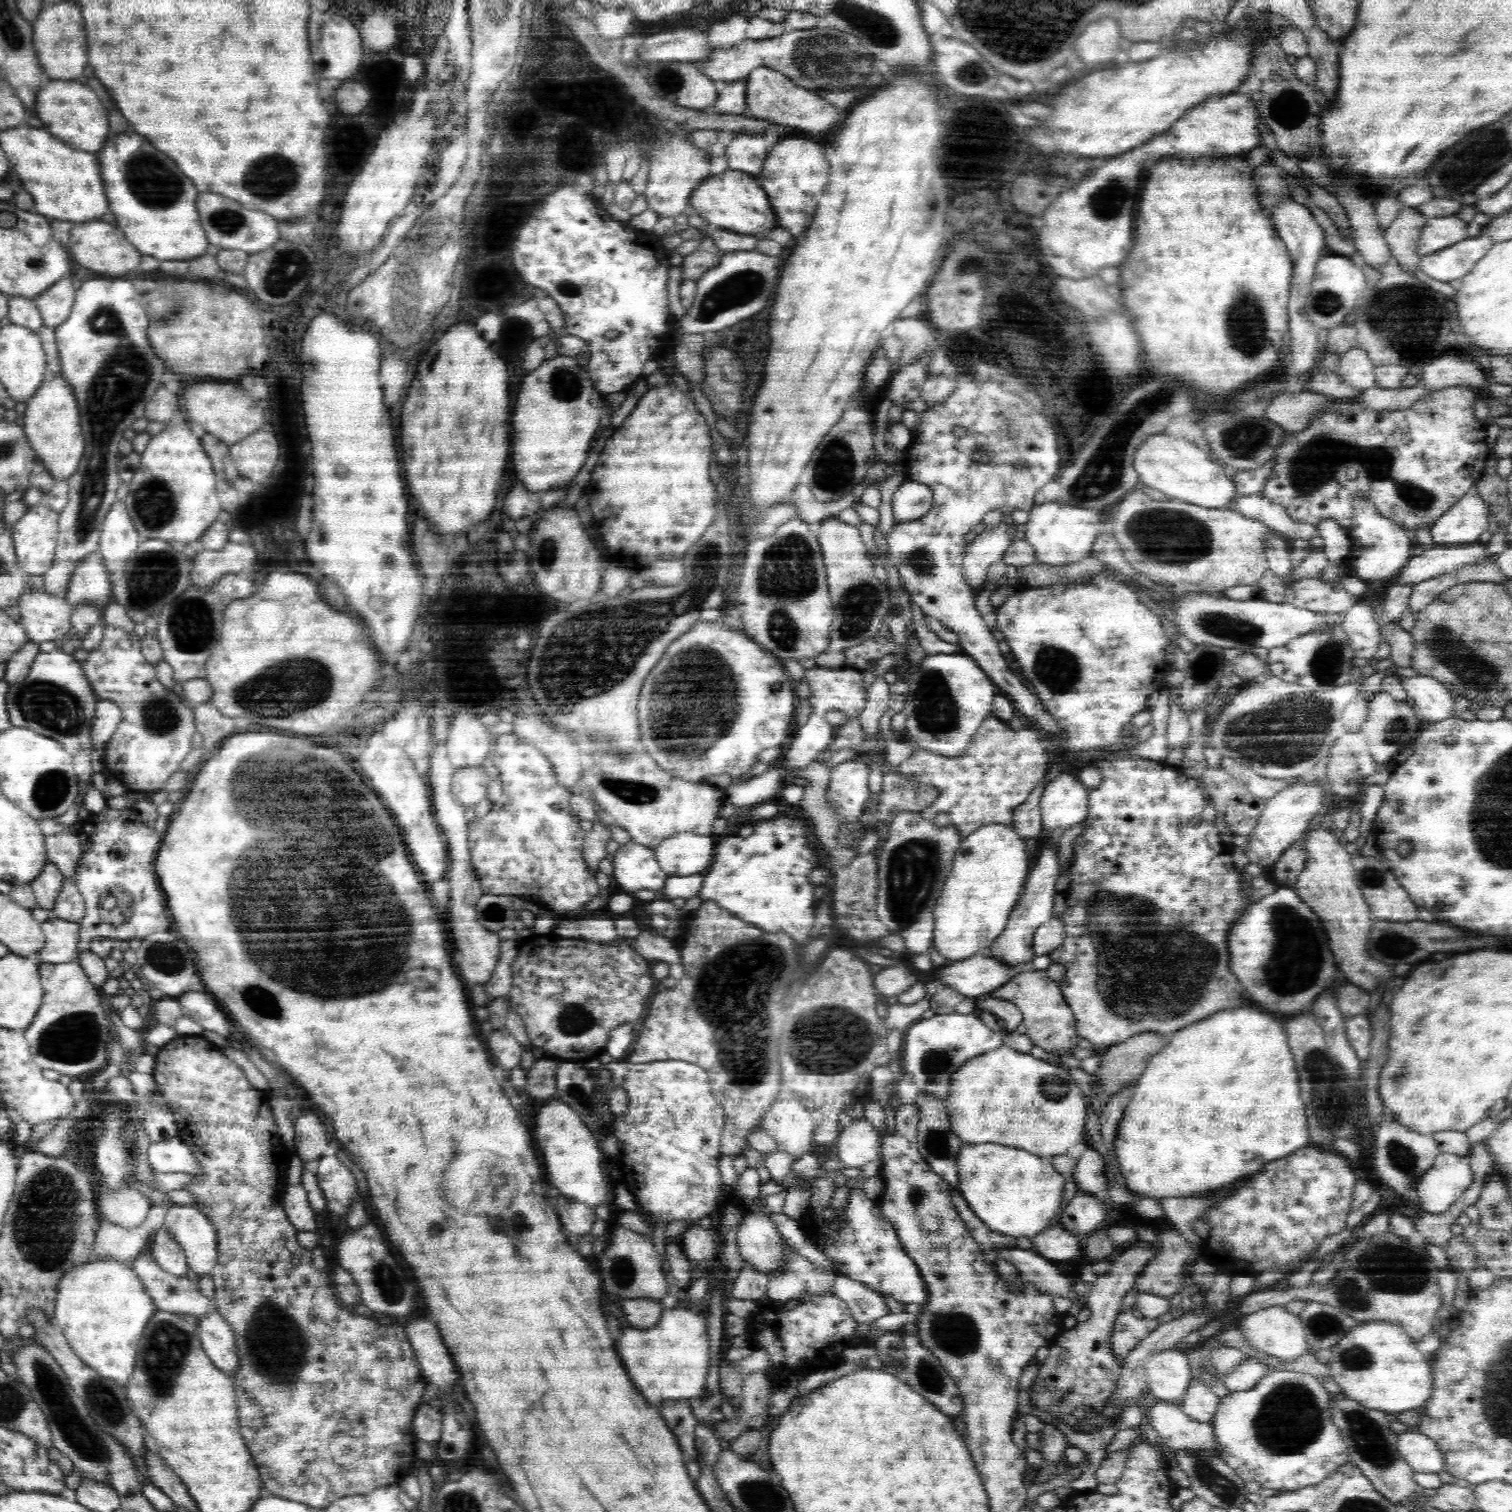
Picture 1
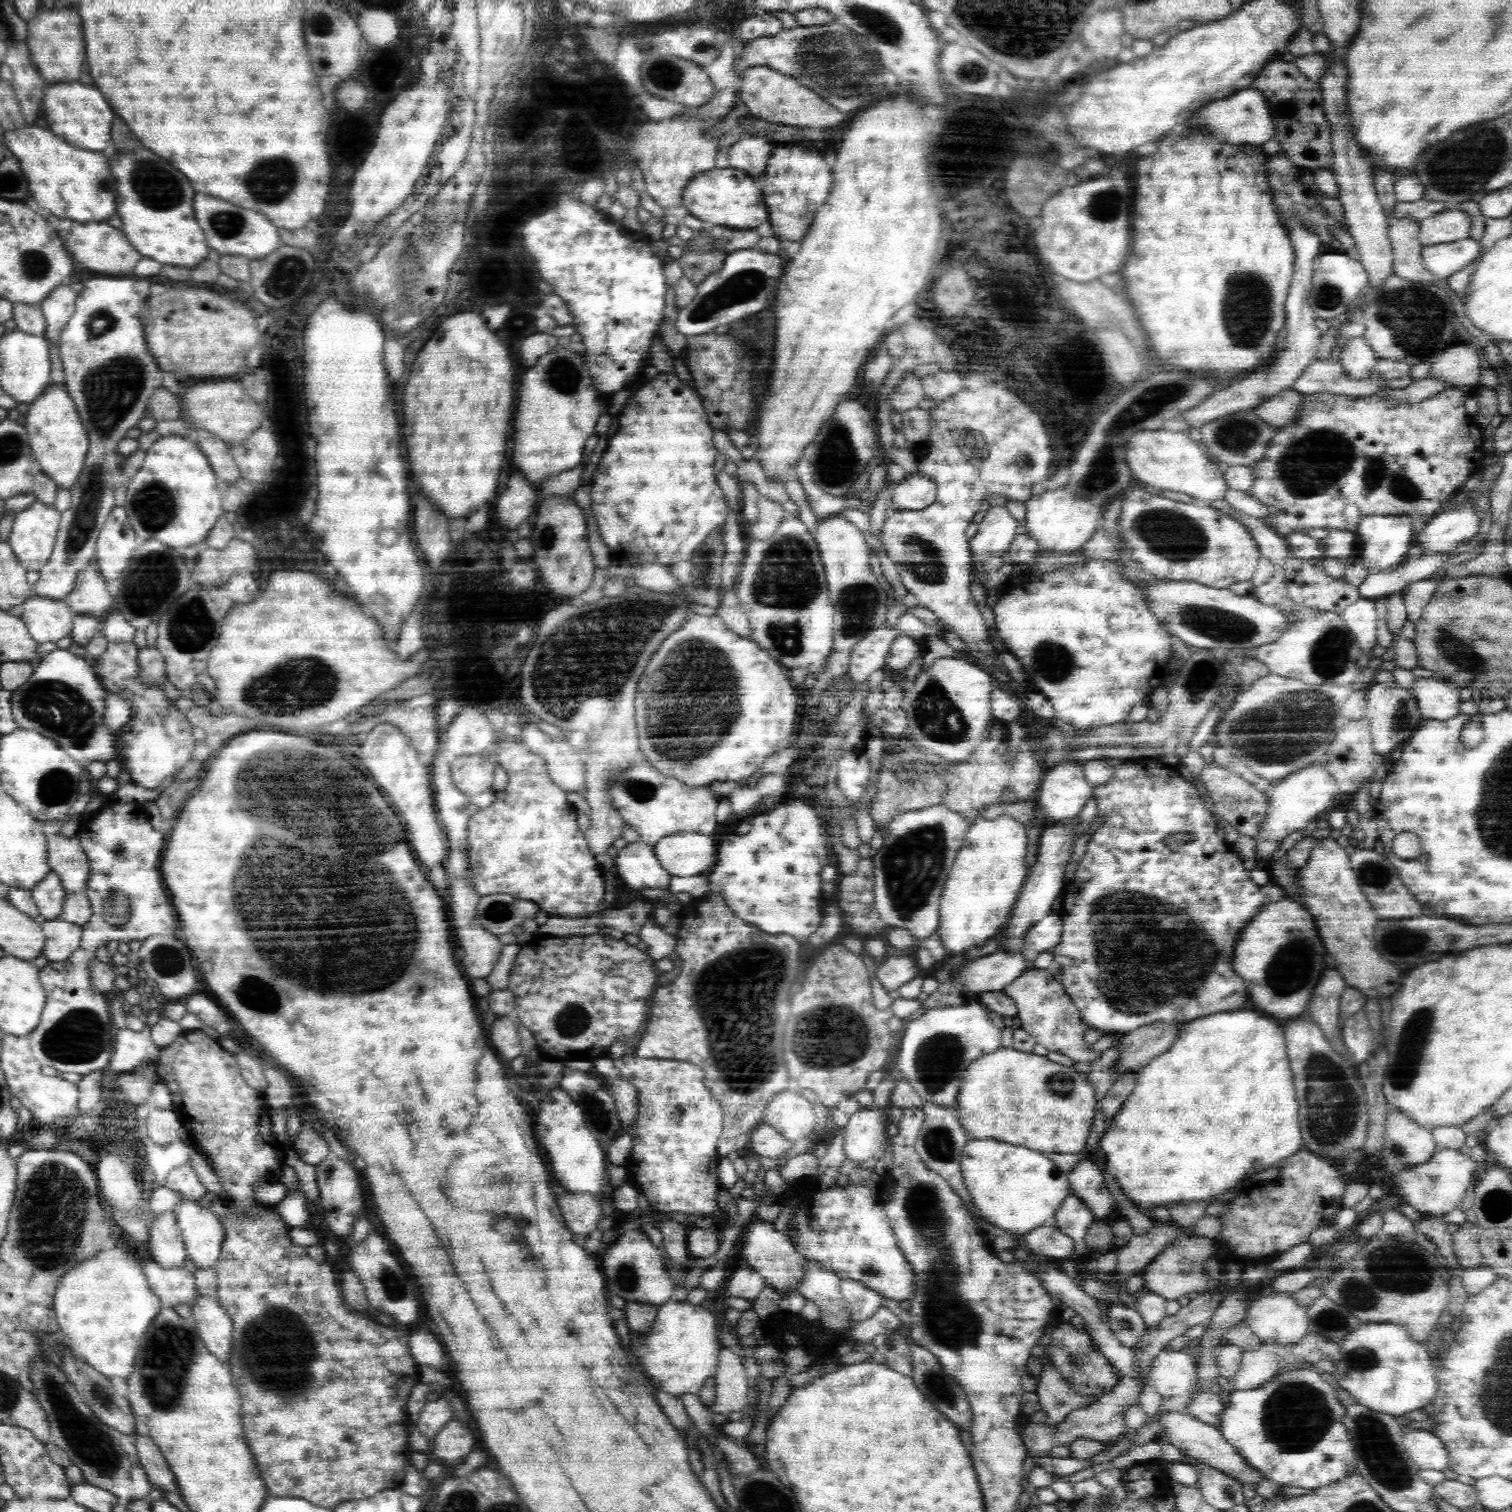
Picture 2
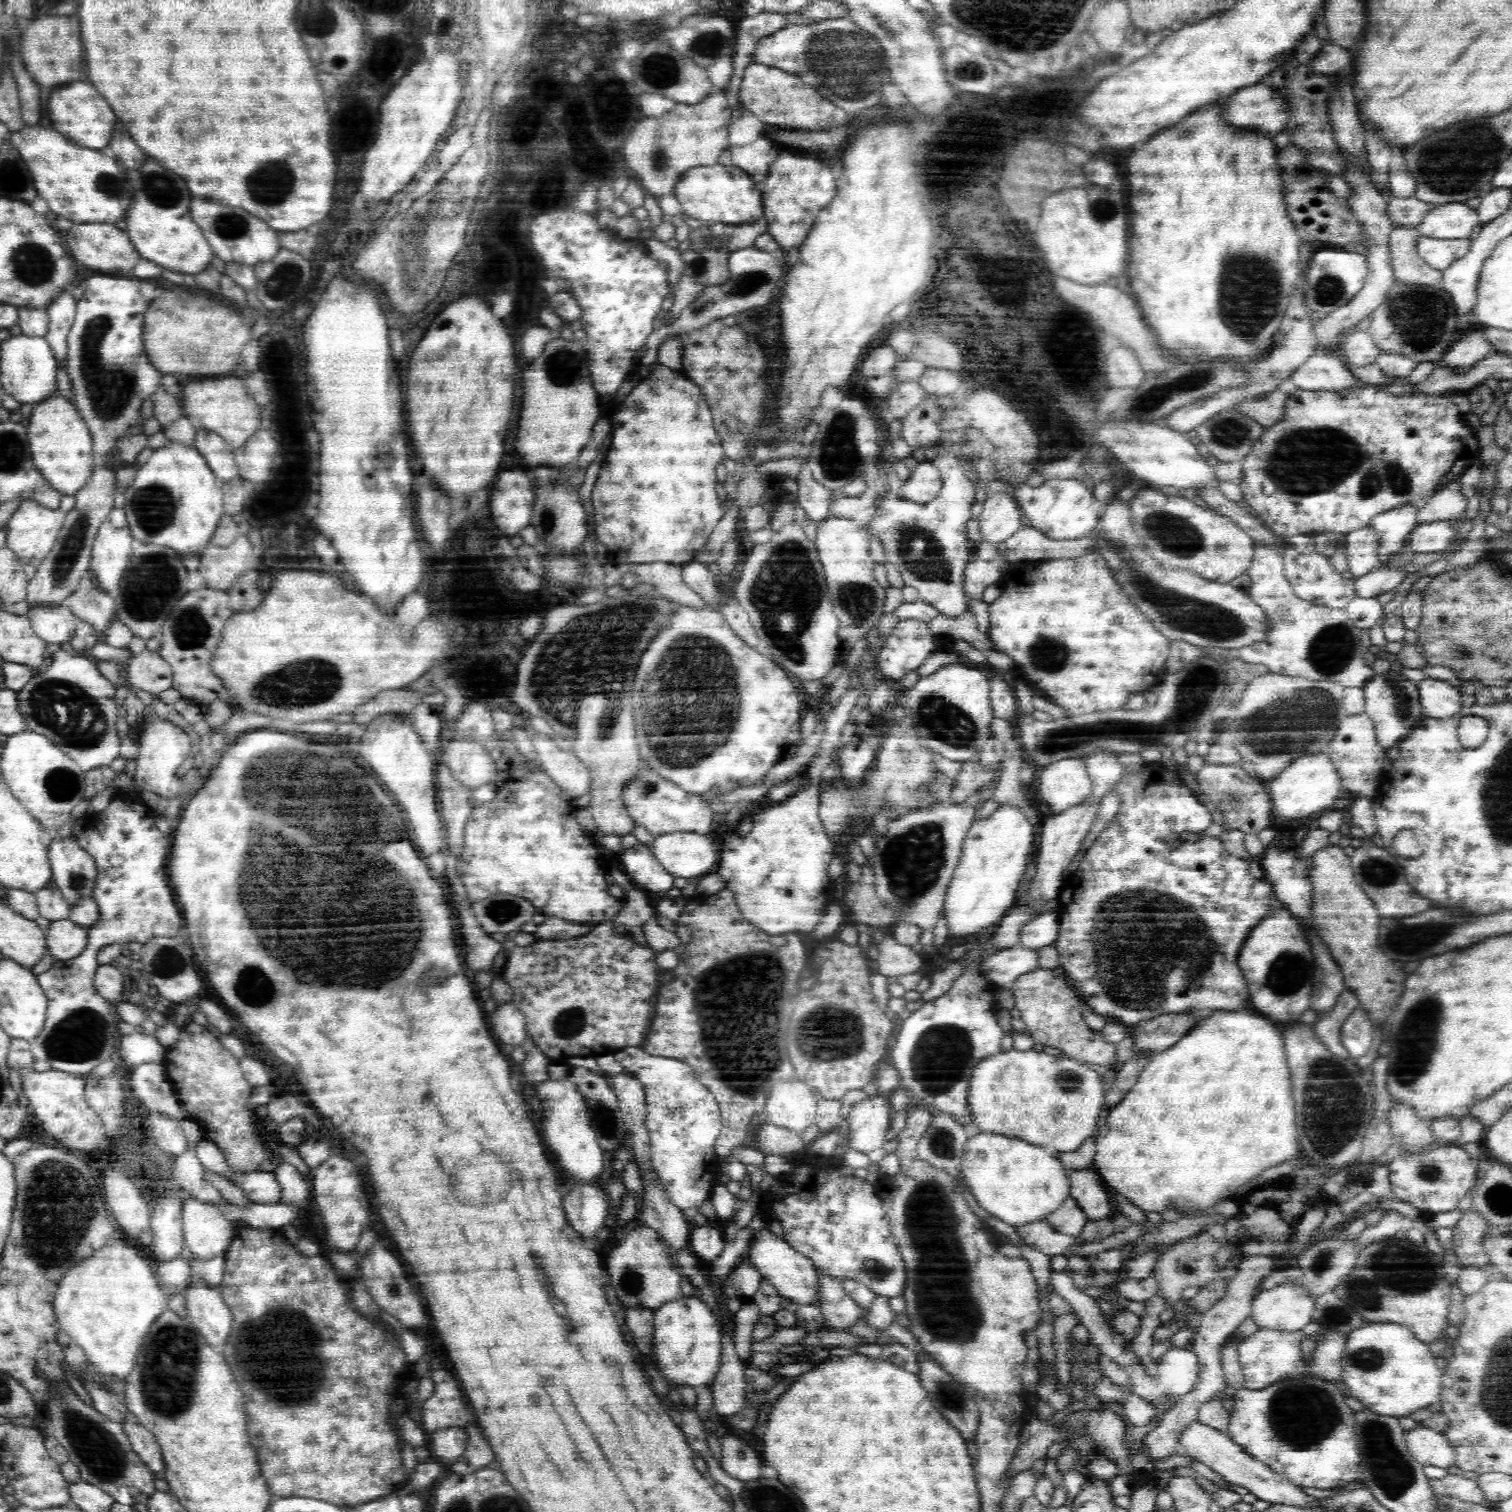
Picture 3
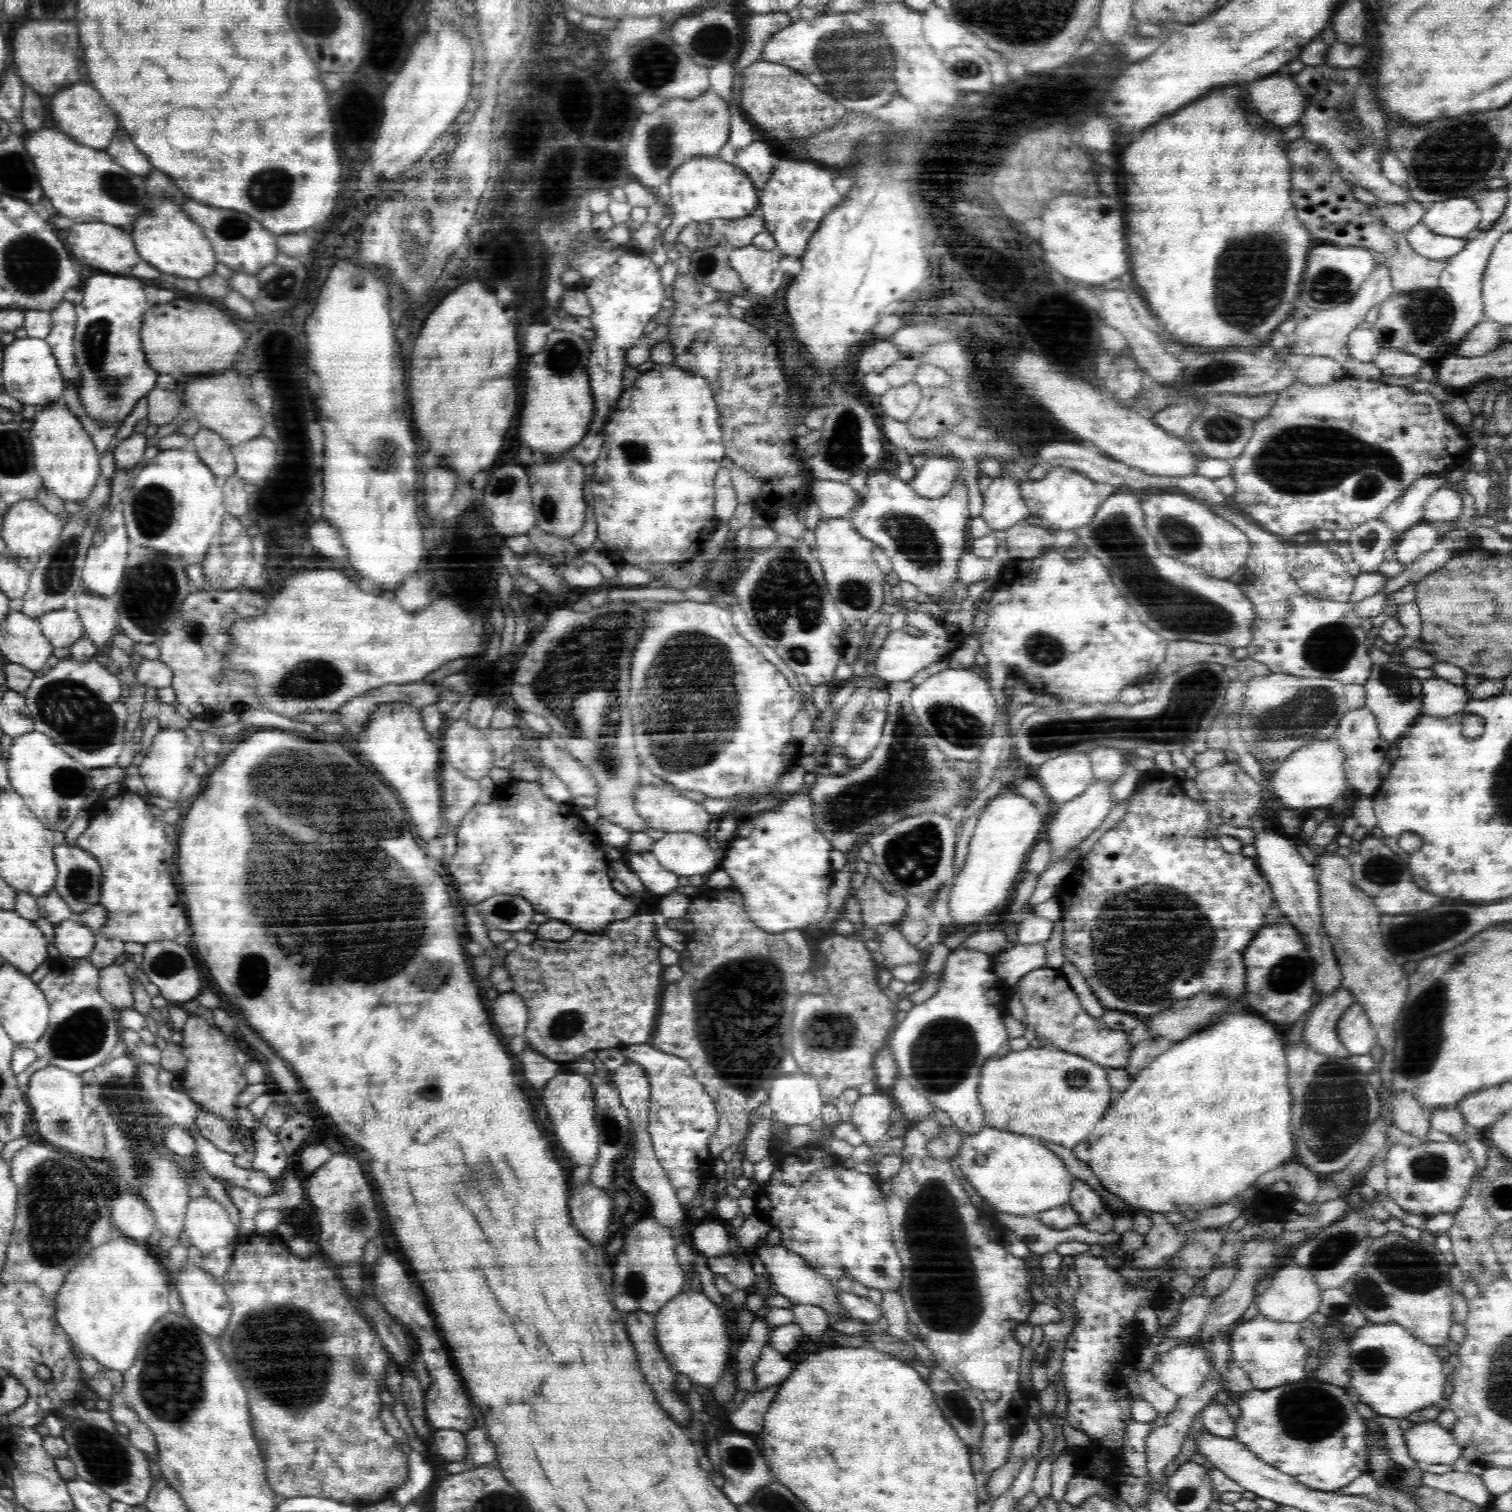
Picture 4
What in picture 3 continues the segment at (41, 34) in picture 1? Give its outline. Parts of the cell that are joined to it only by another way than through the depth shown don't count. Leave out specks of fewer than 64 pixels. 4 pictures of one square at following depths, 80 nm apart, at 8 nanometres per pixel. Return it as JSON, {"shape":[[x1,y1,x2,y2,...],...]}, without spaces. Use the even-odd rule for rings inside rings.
{"shape":[[40,16,26,24,22,32,22,62,42,88,54,88,58,84,74,82,80,78,82,54,80,48,80,22,76,16]]}

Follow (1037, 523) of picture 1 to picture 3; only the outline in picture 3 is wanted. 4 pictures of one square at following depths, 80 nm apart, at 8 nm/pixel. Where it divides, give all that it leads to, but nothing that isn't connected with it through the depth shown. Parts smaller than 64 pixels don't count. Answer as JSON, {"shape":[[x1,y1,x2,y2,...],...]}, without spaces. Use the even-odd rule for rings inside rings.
{"shape":[[1053,478,1046,480,1039,487,1030,487,1024,484,1014,486,1010,480,1000,480,1012,489,1013,496,1017,499,1023,516,1030,520,1034,528,1046,538,1058,541,1072,541,1085,538,1098,526,1102,506,1094,497,1093,491,1081,480,1076,478]]}

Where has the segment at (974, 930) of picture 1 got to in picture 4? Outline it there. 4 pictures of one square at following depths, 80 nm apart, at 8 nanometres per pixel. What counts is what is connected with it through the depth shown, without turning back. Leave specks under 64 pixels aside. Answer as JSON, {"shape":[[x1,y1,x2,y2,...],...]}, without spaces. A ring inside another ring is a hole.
{"shape":[[1014,786,1010,791,1001,790,1001,793,989,802,983,802,985,811,979,814,979,819,973,835,968,842,968,854,961,869,957,872,953,885,949,890,949,915,956,926,973,926,982,923,999,920,1006,910,1006,898,1010,896,1010,890,1021,878,1025,860,1034,844,1041,838,1047,817,1044,811,1038,810,1030,800,1019,794]]}

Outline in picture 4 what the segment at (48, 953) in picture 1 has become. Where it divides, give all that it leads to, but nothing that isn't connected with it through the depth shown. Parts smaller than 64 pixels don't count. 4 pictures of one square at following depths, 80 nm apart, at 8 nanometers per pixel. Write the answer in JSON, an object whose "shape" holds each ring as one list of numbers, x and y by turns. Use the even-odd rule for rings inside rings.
{"shape":[[63,920,54,926,54,953,59,957,88,957,97,942,92,928,76,920]]}

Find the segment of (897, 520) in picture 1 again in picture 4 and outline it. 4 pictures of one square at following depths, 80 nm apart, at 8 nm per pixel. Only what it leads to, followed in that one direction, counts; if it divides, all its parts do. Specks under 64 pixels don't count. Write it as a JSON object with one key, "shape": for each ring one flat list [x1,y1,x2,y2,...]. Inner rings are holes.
{"shape":[[931,456,923,466,916,469,909,486,921,498,937,499,946,495,953,482,960,476,964,476,962,463,959,465,952,456]]}

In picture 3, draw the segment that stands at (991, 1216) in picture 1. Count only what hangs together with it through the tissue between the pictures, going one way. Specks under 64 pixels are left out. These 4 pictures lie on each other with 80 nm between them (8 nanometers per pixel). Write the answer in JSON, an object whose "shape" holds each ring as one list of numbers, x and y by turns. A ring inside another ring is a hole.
{"shape":[[981,1132,965,1144,961,1175,982,1208,1001,1222,1022,1226,1044,1220,1070,1197,1070,1171,1062,1167,1055,1153,1052,1147]]}

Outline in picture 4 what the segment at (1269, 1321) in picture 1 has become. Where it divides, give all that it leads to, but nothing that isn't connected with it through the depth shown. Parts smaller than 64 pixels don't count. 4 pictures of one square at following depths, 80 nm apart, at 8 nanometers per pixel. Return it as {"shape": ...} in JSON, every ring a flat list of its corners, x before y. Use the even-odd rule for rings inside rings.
{"shape":[[1294,1258,1288,1260,1284,1266,1276,1267,1271,1276,1273,1279,1271,1285,1256,1297,1257,1314,1260,1316,1265,1316,1274,1322,1302,1322,1320,1308,1322,1290,1317,1287,1312,1275]]}

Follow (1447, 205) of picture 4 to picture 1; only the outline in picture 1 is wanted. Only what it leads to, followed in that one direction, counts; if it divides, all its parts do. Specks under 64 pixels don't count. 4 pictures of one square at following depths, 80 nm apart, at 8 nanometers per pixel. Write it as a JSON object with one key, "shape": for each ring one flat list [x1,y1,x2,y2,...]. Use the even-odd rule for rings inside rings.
{"shape":[[1454,216,1427,219,1420,234,1417,253,1420,258,1452,246,1468,237,1467,223]]}

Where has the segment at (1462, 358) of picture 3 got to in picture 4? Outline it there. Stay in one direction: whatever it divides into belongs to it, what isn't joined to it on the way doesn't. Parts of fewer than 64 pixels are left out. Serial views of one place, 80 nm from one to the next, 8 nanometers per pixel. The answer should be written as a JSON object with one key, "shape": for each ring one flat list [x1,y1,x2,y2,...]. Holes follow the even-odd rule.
{"shape":[[1482,320,1476,327,1469,330,1468,334,1465,334,1457,346,1455,356,1472,358,1497,349,1502,344,1505,328,1506,325]]}

